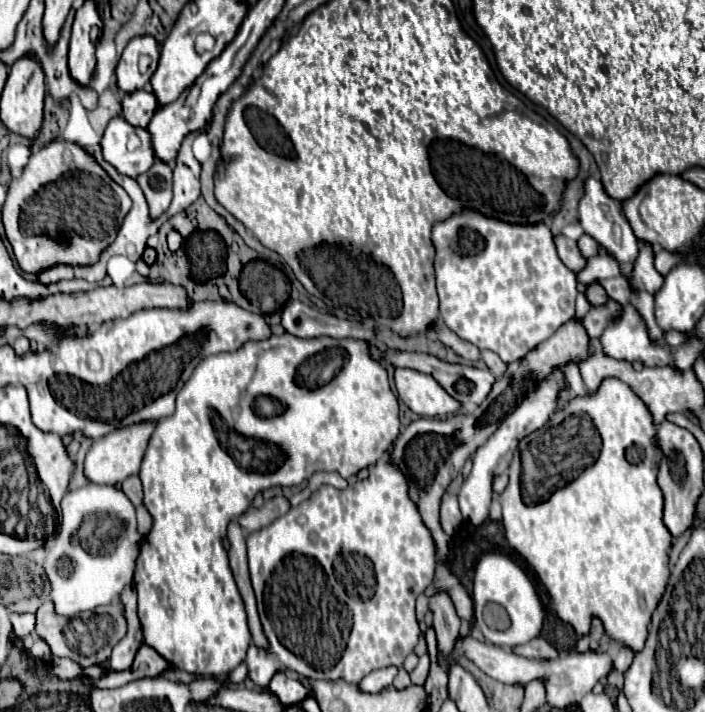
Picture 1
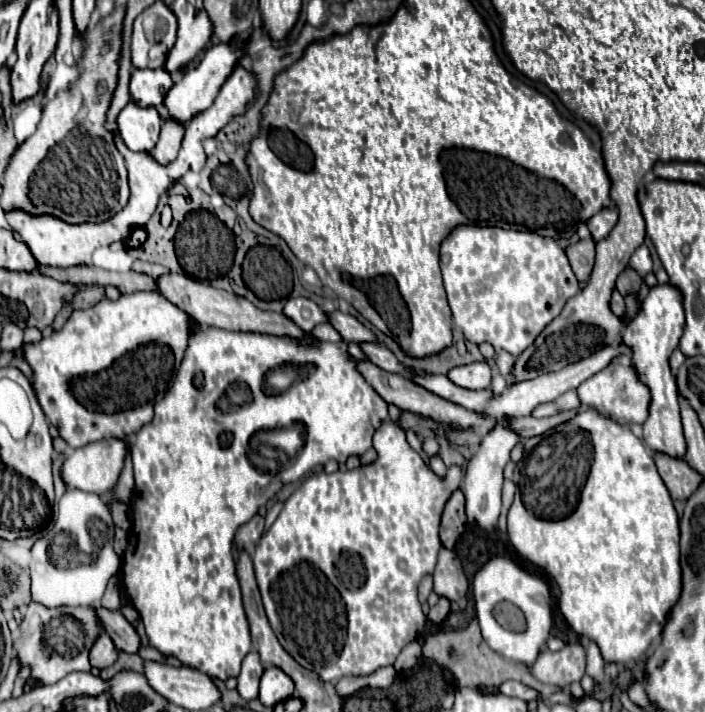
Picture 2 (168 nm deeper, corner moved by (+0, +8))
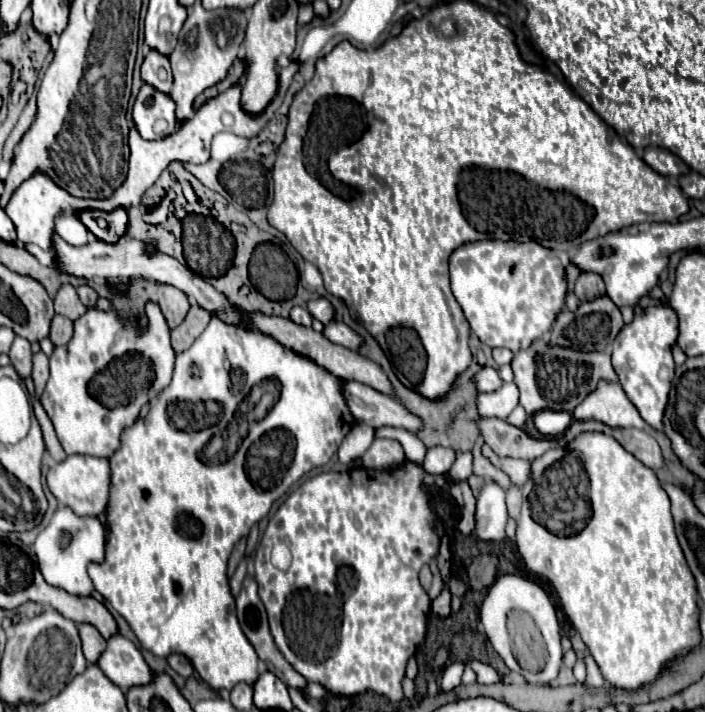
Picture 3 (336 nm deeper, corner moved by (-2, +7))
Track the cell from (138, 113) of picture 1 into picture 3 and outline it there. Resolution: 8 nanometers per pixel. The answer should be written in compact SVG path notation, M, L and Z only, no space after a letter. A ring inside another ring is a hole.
M151 50L141 66L141 80L145 84L151 84L155 90L169 94L171 84L173 84L173 74L171 74L171 66L169 66L169 58L161 56L159 52Z

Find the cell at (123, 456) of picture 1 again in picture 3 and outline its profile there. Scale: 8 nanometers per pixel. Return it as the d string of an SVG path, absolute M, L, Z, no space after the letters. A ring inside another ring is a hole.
M67 456L63 462L57 462L47 472L47 486L59 504L71 506L79 516L99 516L109 500L111 486L111 468L107 458L99 456Z

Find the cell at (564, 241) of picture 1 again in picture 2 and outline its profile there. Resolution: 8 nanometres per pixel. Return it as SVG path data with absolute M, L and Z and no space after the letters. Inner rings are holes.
M579 241L575 245L569 245L567 257L573 267L575 277L579 281L587 281L593 271L593 263L595 263L595 243L593 241Z

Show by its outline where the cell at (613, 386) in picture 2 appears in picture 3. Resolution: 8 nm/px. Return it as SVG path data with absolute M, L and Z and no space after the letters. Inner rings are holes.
M603 380L603 384L599 384L599 388L595 388L595 392L575 408L573 416L577 420L601 420L615 428L647 428L635 404L627 400L623 386L607 380Z

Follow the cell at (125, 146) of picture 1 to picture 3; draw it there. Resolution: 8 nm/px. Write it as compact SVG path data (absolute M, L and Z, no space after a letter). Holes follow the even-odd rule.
M143 84L133 106L133 122L145 140L161 140L177 130L175 104L167 94Z

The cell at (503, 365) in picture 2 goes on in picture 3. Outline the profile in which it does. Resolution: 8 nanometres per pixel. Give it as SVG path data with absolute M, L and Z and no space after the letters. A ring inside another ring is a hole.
M547 338L535 342L535 352L527 352L527 350L517 352L511 366L515 372L515 384L519 386L519 392L521 392L523 408L539 408L539 410L527 410L529 416L541 412L541 408L573 412L573 408L591 390L595 390L599 380L611 380L611 382L617 380L615 370L611 366L609 352L583 354L571 348L551 348L547 344Z

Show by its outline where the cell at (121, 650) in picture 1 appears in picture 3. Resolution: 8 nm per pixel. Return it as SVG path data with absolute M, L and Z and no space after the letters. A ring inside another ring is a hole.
M79 624L79 634L83 640L83 654L89 664L95 664L95 656L103 652L103 636L91 624Z

